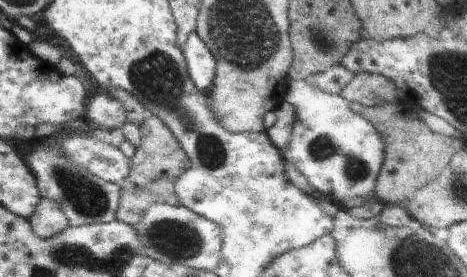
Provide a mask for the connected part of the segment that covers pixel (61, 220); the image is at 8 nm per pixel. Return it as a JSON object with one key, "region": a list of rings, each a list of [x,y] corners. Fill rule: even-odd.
{"region":[[[41,197],[29,221],[36,236],[41,239],[60,234],[69,227],[68,219],[62,212],[61,206],[46,197]]]}

